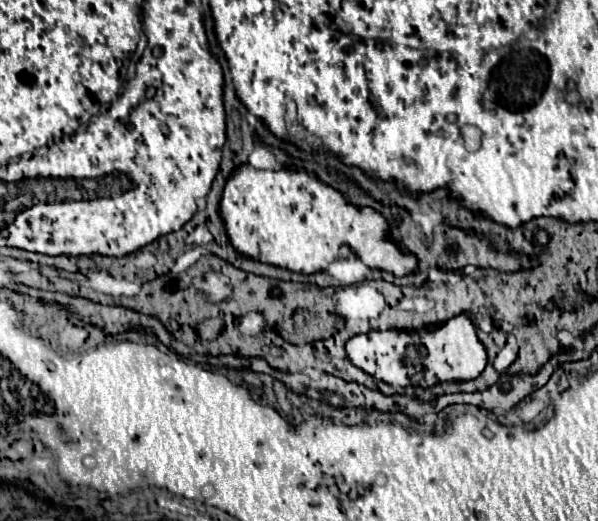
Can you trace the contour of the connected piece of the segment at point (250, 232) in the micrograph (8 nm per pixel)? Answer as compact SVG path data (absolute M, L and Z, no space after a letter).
M249 162L239 164L231 170L219 204L219 214L225 222L225 232L239 256L247 256L277 268L285 268L299 274L315 274L327 272L327 264L339 258L343 248L349 248L361 258L361 262L373 270L385 270L395 276L407 276L417 272L417 256L411 252L401 252L399 244L391 238L391 224L389 220L375 212L369 206L355 206L347 202L345 194L319 182L317 176L307 174L295 166L281 166L279 170L257 170Z

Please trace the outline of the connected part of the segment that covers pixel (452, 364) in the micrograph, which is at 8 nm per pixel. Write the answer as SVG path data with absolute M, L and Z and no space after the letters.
M467 314L455 316L449 322L441 324L439 328L429 328L423 336L413 336L403 330L387 330L387 332L369 332L355 336L347 342L347 358L353 366L361 368L363 372L371 374L377 380L383 380L391 386L423 386L431 388L439 382L465 382L477 378L487 366L487 352L477 338L475 326Z

